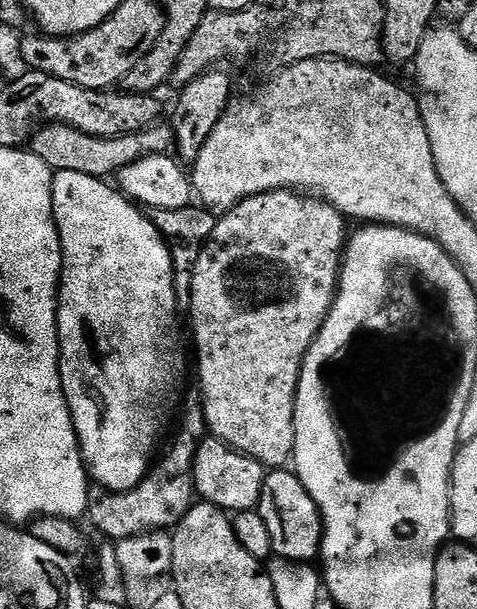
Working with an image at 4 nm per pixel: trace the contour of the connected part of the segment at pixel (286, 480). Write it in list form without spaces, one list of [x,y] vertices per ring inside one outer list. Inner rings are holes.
[[[283,467],[268,472],[261,487],[257,512],[265,523],[265,531],[269,531],[271,552],[276,558],[311,563],[320,556],[323,547],[323,516],[294,472]]]

